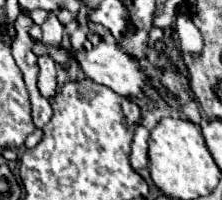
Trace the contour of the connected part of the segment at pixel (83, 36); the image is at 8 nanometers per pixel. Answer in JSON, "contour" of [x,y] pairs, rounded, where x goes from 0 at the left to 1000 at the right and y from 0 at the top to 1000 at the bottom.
{"contour":[[[365,115],[365,125],[347,135],[347,155],[320,175],[320,235],[329,235],[329,245],[365,245],[374,215],[392,205],[392,165],[401,165],[392,115]]]}

